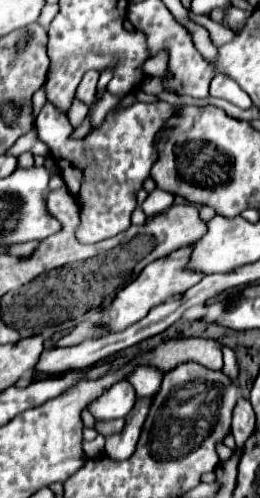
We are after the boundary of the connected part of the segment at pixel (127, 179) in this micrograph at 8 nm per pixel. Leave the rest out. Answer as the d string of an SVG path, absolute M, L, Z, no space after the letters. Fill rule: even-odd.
M50 102L38 114L34 128L40 140L50 148L68 190L80 204L82 224L76 230L76 238L82 244L94 244L128 230L130 214L136 208L136 192L150 176L150 168L156 162L156 132L168 124L178 108L166 102L134 102L120 112L108 112L98 130L82 140L70 140L72 126L68 116L54 108Z

